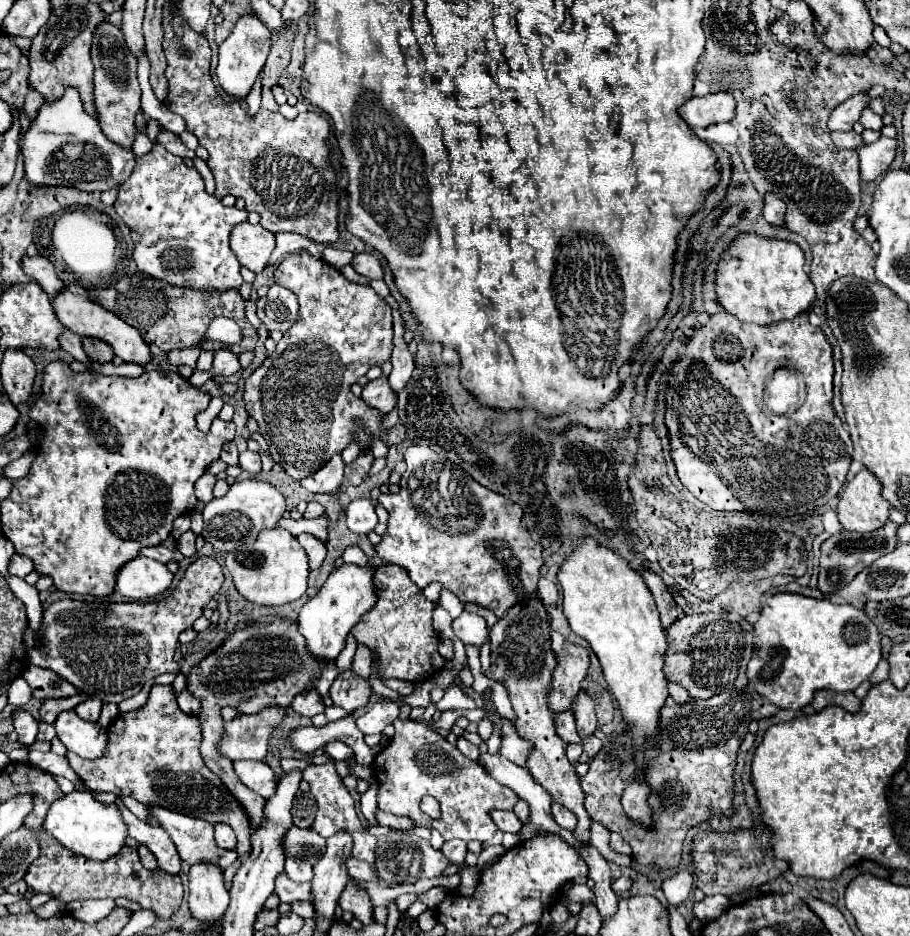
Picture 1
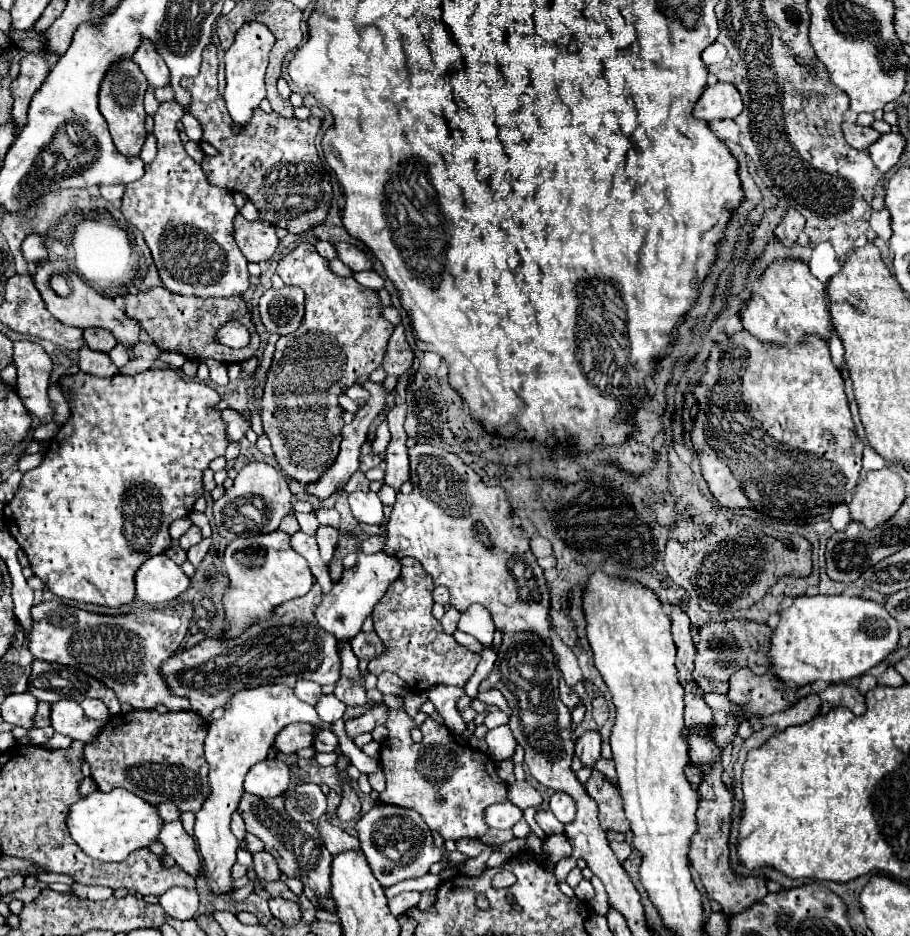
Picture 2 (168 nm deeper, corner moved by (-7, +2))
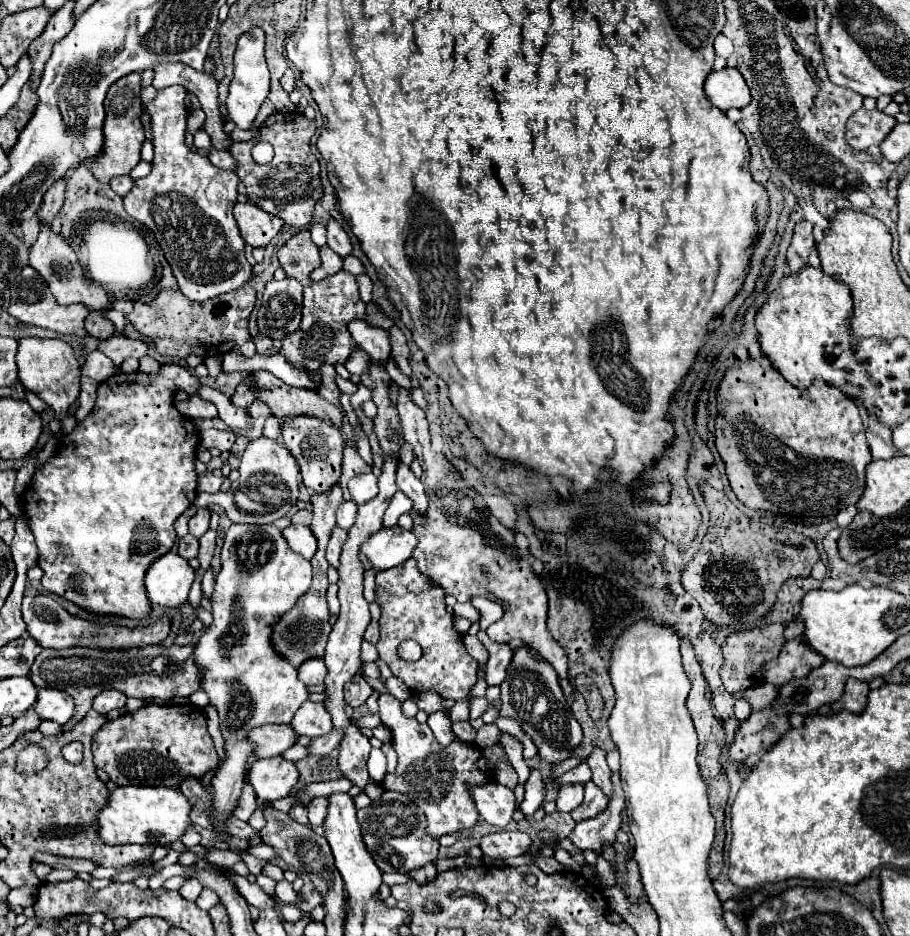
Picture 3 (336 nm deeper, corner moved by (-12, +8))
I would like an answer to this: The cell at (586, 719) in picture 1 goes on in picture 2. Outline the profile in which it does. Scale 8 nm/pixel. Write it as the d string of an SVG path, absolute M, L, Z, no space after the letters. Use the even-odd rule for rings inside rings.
M588 730L580 738L576 738L576 756L582 760L584 766L594 766L600 756L600 742L602 738L596 730Z

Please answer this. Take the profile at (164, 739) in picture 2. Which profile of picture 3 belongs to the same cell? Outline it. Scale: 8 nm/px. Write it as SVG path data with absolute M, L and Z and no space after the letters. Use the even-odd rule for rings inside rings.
M147 704L139 712L125 712L117 720L107 720L91 738L93 744L93 756L95 756L95 766L105 770L111 780L117 786L171 786L179 788L179 782L187 776L197 776L201 778L207 770L211 770L217 764L217 752L213 748L213 740L207 732L207 722L205 722L205 712L193 704L177 706L177 704L165 704L165 706L155 706Z

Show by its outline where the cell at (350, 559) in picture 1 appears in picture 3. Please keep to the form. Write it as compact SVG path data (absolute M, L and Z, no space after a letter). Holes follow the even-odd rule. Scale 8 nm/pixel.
M395 492L395 496L391 498L389 502L389 508L385 510L385 520L383 524L385 526L395 526L397 524L397 518L403 514L403 512L409 512L411 510L411 500L407 496L403 496L403 492Z

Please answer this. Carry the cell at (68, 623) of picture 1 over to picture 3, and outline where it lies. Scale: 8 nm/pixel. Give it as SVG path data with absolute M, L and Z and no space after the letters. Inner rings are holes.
M37 594L37 596L25 596L23 598L23 620L27 624L27 632L43 646L43 648L73 648L73 646L89 646L89 648L133 648L133 646L149 646L149 644L161 644L169 634L169 618L159 618L153 626L145 628L125 628L125 626L97 626L93 622L81 620L77 616L71 616L65 612L51 596Z

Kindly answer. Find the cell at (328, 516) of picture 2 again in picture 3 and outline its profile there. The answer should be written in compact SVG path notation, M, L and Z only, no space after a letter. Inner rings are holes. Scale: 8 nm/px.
M343 502L337 510L337 526L349 530L355 524L355 516L357 516L357 504L355 502Z

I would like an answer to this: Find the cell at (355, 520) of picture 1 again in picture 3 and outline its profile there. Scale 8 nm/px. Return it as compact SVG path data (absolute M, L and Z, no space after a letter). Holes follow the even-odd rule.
M373 472L369 474L357 474L349 480L349 492L351 492L351 498L353 502L359 506L359 504L365 504L369 500L373 500L377 496L377 476Z

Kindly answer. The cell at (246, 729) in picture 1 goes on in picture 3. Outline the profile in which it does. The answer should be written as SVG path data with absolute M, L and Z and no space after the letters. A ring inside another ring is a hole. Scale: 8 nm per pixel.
M231 524L223 548L221 548L221 572L217 574L215 590L211 594L211 612L213 612L213 624L201 634L193 648L193 660L199 668L201 676L201 690L207 692L209 704L217 708L219 722L225 736L225 752L227 758L215 778L213 784L213 824L215 832L221 836L223 842L229 840L229 832L225 830L227 818L233 814L233 808L239 802L245 772L247 772L247 758L253 756L253 744L247 740L247 730L263 726L263 724L289 724L293 714L299 710L299 706L307 700L309 692L307 686L297 678L297 668L287 664L271 648L271 628L279 616L289 612L295 602L309 590L311 586L311 562L299 556L289 548L285 542L281 530L273 524L267 526L253 526L253 524Z

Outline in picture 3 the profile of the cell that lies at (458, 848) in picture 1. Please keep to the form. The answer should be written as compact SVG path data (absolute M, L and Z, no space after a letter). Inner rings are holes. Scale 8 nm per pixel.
M517 830L517 832L497 832L497 834L483 836L479 846L483 850L483 856L487 856L487 858L507 860L509 856L525 854L531 846L531 838L521 830Z

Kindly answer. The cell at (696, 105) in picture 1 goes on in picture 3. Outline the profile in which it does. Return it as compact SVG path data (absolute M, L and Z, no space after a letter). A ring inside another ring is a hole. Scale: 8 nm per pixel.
M735 68L713 70L705 80L705 96L713 106L727 112L729 108L743 108L751 102L749 88Z

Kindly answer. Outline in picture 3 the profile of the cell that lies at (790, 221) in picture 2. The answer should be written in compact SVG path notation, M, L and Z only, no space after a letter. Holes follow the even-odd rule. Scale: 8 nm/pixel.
M803 220L801 224L795 226L795 234L793 234L791 246L787 250L791 274L797 274L801 268L805 268L809 264L809 254L811 254L813 248L815 248L813 226L807 220Z

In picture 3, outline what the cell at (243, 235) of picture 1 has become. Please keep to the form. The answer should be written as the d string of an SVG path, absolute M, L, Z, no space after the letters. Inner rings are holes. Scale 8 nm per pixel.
M237 202L233 206L233 216L237 220L241 238L253 248L267 246L283 226L283 220L271 216L269 212L263 212L251 202Z

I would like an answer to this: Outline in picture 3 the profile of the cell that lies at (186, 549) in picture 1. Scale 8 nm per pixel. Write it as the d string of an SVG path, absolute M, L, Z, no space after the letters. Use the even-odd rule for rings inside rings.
M199 508L197 514L189 520L189 532L193 536L203 536L207 530L209 530L209 508Z

